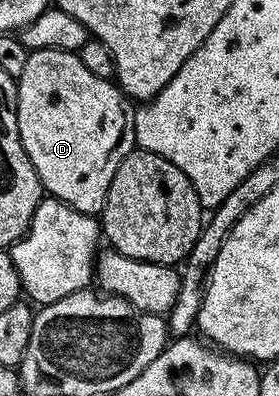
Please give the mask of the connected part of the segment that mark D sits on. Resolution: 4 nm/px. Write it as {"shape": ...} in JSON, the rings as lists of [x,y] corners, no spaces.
{"shape":[[[32,50],[29,60],[25,60],[25,72],[21,72],[21,76],[17,79],[17,85],[19,88],[17,128],[21,136],[21,144],[37,172],[39,183],[42,184],[44,191],[50,197],[59,198],[65,204],[77,208],[77,212],[92,216],[102,215],[103,205],[109,192],[109,184],[113,184],[113,172],[117,172],[121,160],[125,160],[125,156],[129,156],[132,150],[136,149],[135,110],[132,99],[128,98],[112,79],[93,76],[93,72],[89,72],[89,68],[85,68],[85,64],[81,64],[78,53],[69,50]]]}

